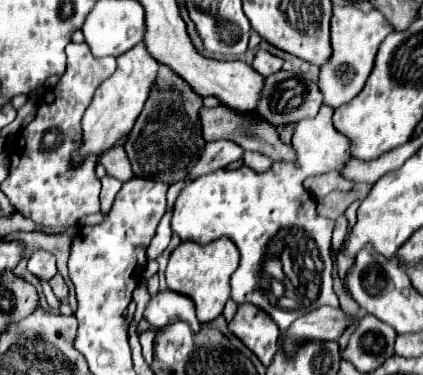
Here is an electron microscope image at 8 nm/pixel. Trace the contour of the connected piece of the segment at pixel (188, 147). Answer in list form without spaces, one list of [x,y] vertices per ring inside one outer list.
[[[159,64],[155,84],[151,84],[151,96],[125,142],[135,176],[151,176],[167,184],[185,178],[185,174],[195,166],[195,160],[199,160],[199,152],[205,148],[203,130],[199,124],[201,108],[203,96],[195,96],[195,92],[187,88],[187,82],[181,76],[175,76],[171,68]]]

